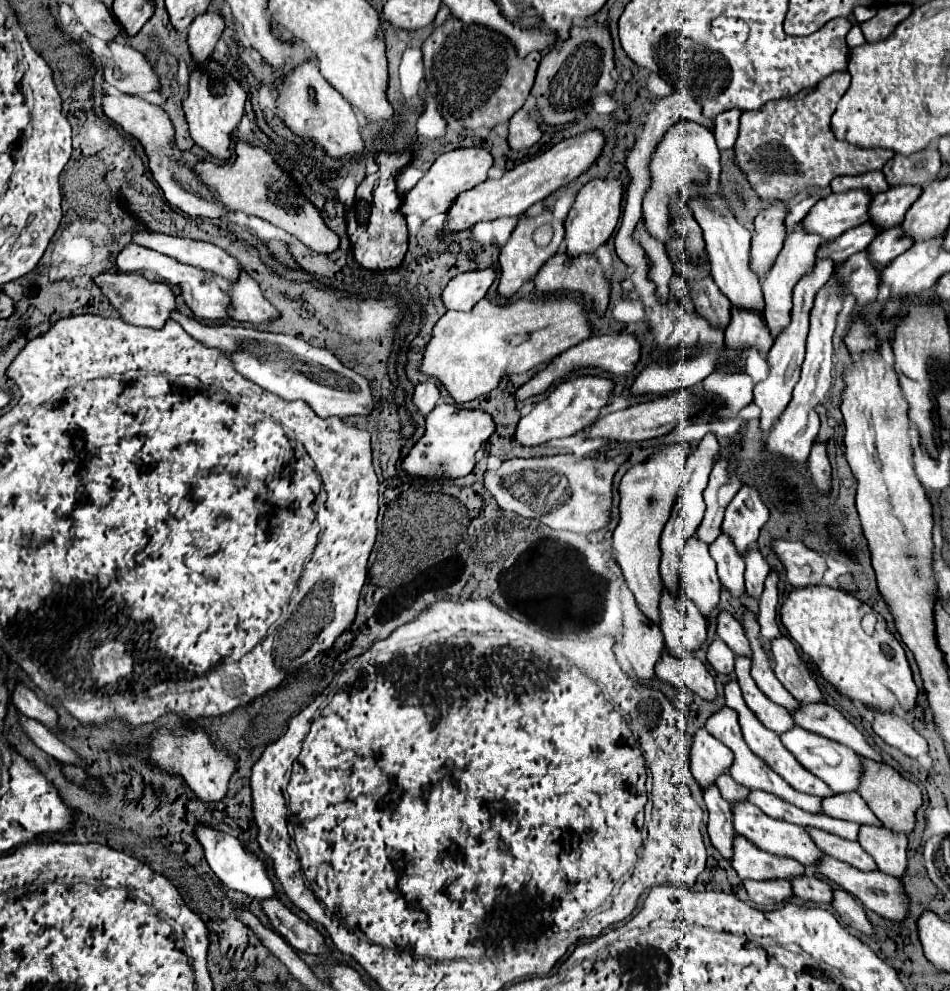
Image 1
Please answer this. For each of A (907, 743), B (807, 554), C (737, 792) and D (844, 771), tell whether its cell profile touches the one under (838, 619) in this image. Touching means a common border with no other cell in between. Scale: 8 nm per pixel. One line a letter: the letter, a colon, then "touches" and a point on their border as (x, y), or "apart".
A: touches (884, 711)
B: touches (808, 585)
C: apart
D: apart

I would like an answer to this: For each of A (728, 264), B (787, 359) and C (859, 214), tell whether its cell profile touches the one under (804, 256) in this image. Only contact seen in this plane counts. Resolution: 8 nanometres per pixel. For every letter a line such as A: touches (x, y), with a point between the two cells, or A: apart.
A: touches (763, 299)
B: touches (791, 299)
C: touches (811, 233)

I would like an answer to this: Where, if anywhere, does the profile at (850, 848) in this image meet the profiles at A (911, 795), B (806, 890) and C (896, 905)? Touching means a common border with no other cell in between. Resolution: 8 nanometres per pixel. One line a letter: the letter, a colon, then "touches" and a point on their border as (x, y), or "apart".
A: apart
B: apart
C: touches (848, 863)

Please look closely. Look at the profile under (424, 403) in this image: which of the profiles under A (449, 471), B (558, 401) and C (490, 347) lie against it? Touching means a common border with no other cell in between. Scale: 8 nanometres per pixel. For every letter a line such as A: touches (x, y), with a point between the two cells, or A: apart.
A: touches (433, 408)
B: apart
C: touches (437, 382)

